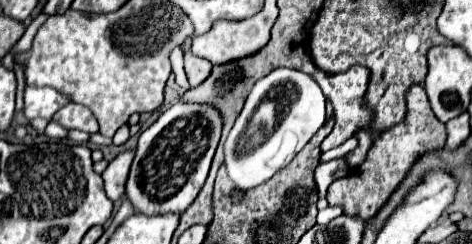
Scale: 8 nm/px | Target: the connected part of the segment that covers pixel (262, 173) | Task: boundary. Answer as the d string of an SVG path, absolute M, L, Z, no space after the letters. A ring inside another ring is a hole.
M288 67L274 69L272 73L268 73L260 81L256 81L256 85L252 87L252 91L250 91L246 103L244 103L242 113L238 115L232 131L228 133L228 139L224 143L224 165L228 169L228 177L242 191L248 191L248 189L258 187L260 183L266 183L276 171L286 167L296 157L296 153L312 139L312 135L324 125L324 121L326 121L326 99L324 99L324 93L322 93L320 85L310 75L306 75L298 69L288 69ZM264 97L270 97L276 103L278 101L286 103L282 121L262 145L258 145L256 149L242 149L238 153L236 151L238 141L240 141L250 117L254 115L256 107L260 105L260 101Z

